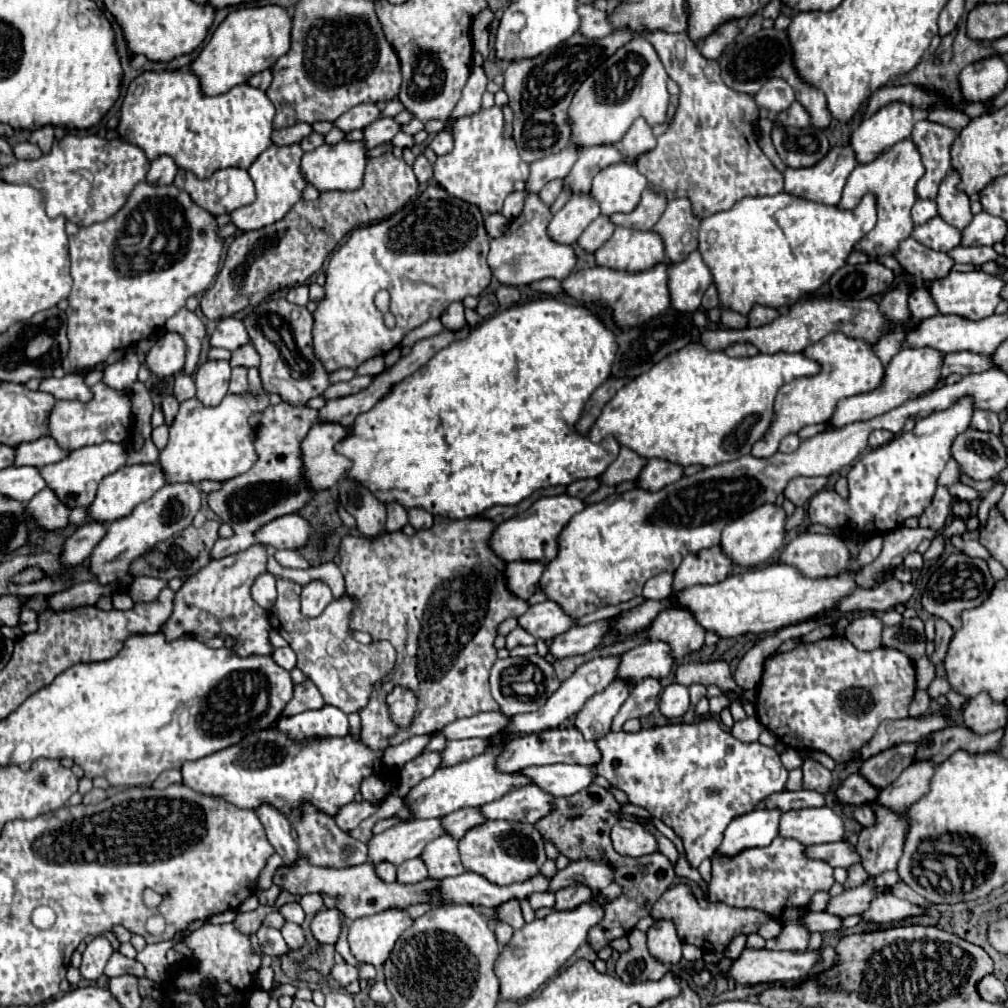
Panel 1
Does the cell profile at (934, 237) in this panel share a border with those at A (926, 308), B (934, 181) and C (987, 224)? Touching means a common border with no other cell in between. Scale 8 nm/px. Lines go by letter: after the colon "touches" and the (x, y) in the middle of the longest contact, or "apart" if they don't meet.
A: apart
B: apart
C: touches (960, 237)

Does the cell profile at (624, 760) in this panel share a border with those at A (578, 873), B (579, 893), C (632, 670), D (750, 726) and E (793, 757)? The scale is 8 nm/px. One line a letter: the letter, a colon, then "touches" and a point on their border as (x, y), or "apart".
A: apart
B: apart
C: apart
D: touches (741, 740)
E: touches (782, 763)

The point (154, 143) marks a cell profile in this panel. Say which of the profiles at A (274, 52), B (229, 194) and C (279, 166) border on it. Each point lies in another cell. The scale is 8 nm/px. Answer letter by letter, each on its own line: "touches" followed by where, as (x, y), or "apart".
A: touches (212, 95)
B: touches (213, 172)
C: touches (258, 155)

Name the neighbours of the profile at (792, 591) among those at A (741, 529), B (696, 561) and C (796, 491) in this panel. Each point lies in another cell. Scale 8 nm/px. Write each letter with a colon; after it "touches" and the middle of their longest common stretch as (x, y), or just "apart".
A: touches (755, 566)
B: touches (705, 584)
C: apart

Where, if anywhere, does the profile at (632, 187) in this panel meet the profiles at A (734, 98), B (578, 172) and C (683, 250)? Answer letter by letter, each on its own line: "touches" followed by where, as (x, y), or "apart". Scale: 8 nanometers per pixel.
A: touches (642, 175)
B: touches (600, 171)
C: apart

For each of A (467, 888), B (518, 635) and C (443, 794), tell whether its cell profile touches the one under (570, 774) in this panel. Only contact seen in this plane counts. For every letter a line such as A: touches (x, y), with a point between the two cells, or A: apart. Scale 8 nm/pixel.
A: apart
B: apart
C: touches (526, 776)

